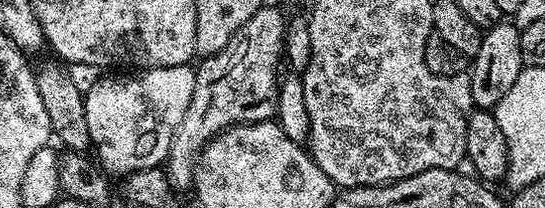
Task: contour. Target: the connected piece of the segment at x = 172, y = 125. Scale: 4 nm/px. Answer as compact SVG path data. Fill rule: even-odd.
M191 65L153 66L125 74L125 78L98 79L84 95L91 149L101 167L112 176L160 166L168 157L174 132L194 96L196 71Z

